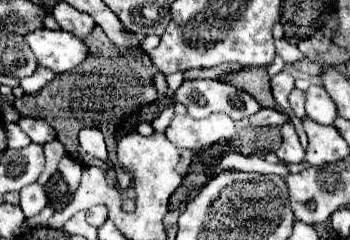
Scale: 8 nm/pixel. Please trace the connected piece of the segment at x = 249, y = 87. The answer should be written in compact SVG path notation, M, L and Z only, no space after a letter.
M245 67L237 73L229 73L225 77L219 77L225 83L233 83L235 87L247 91L249 95L253 95L261 107L275 107L277 103L271 97L271 87L269 87L269 73L263 67Z

